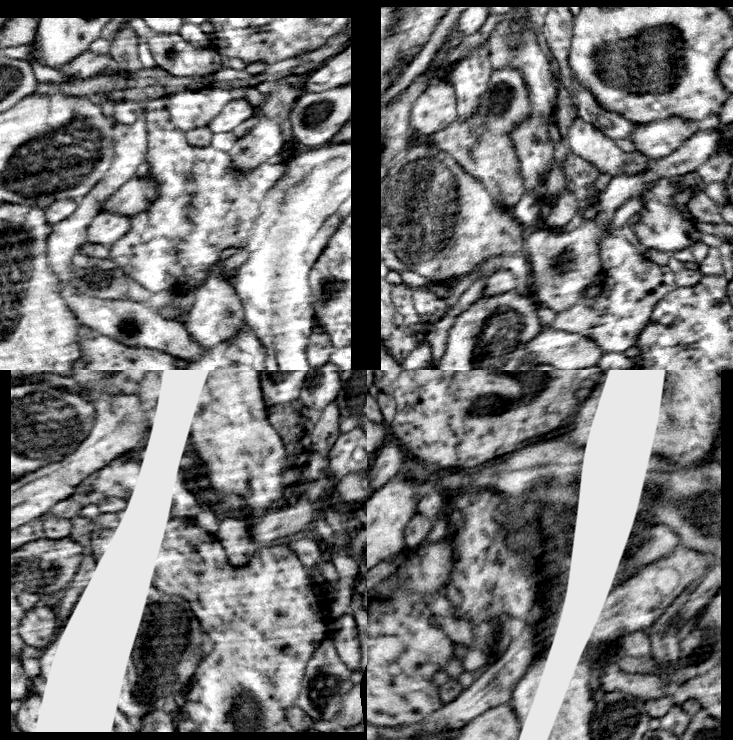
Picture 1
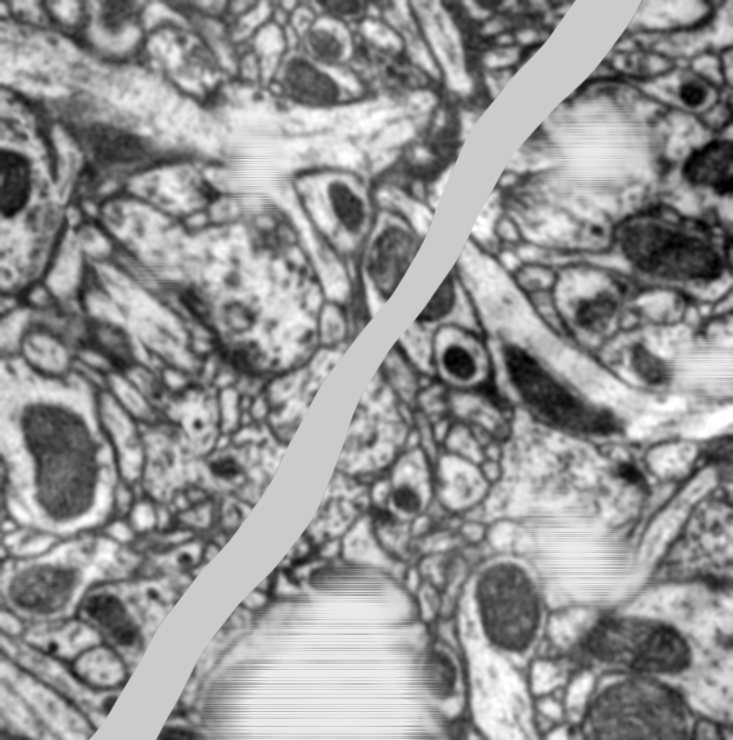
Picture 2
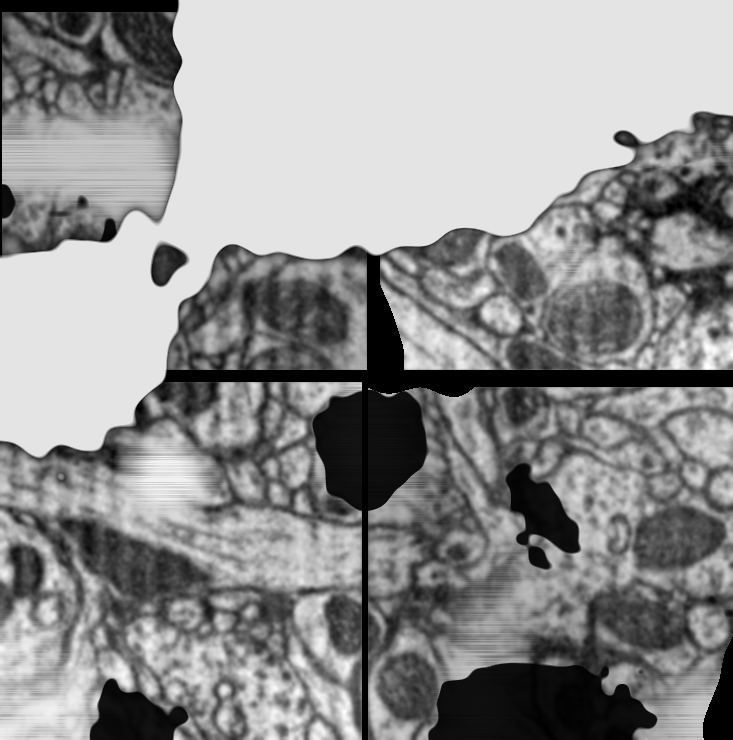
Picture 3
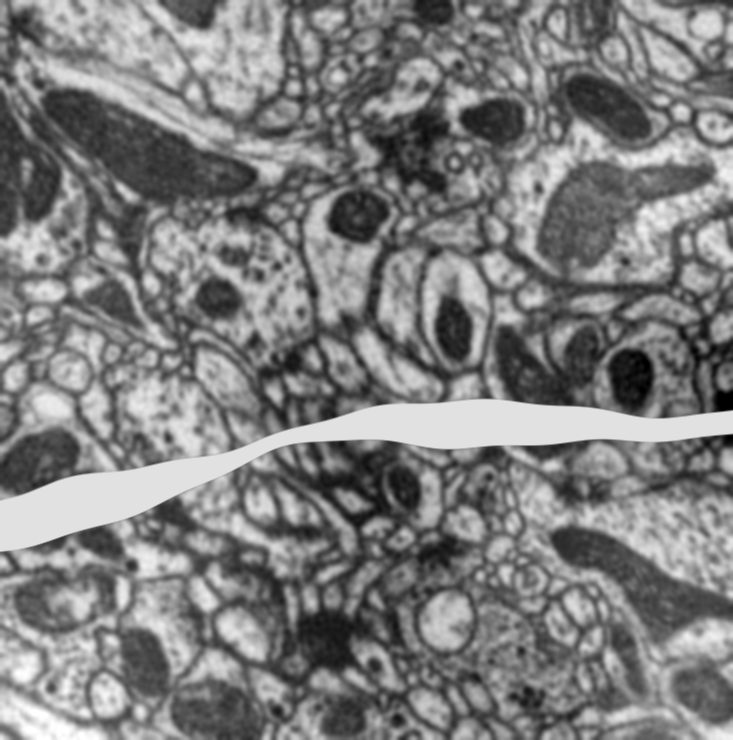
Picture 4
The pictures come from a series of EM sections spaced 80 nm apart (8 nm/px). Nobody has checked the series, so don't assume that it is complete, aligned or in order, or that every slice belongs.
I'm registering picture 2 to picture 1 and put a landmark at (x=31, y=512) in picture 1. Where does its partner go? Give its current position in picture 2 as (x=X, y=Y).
(x=520, y=298)

